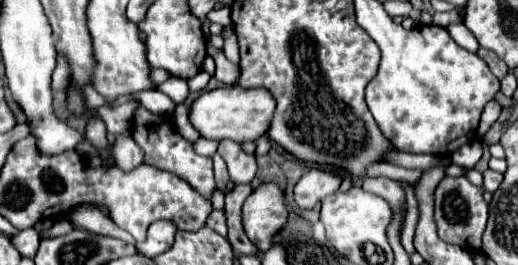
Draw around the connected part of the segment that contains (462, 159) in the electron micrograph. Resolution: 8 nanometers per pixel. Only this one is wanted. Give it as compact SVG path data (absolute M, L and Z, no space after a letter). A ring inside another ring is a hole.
M473 140L469 144L463 145L453 154L451 161L454 164L465 168L473 168L483 155L482 145L479 140Z

